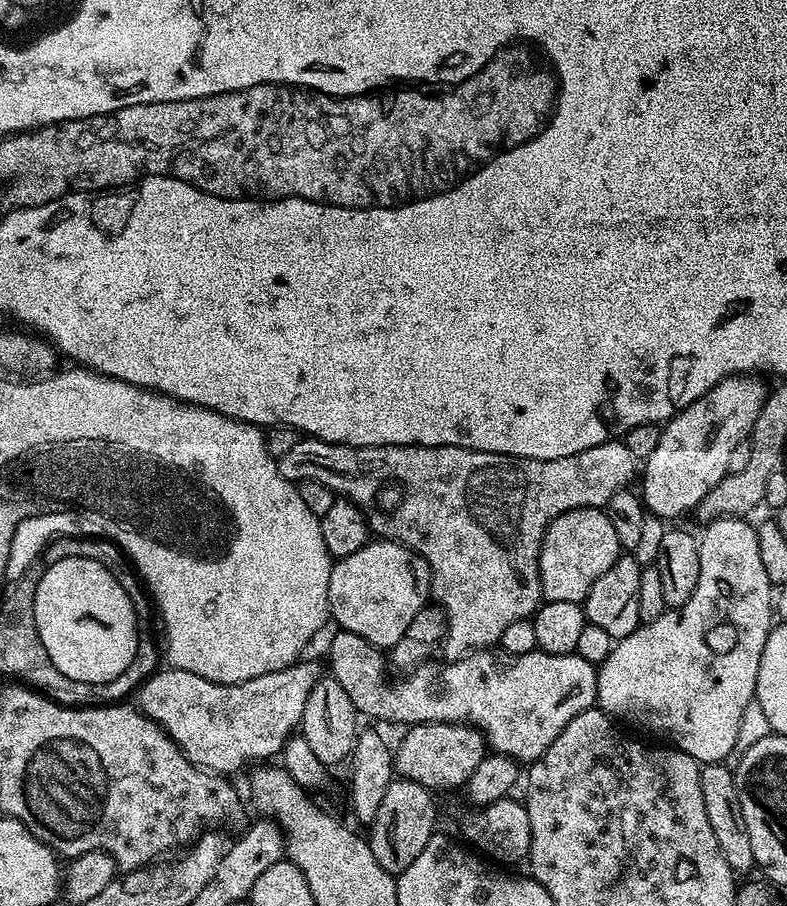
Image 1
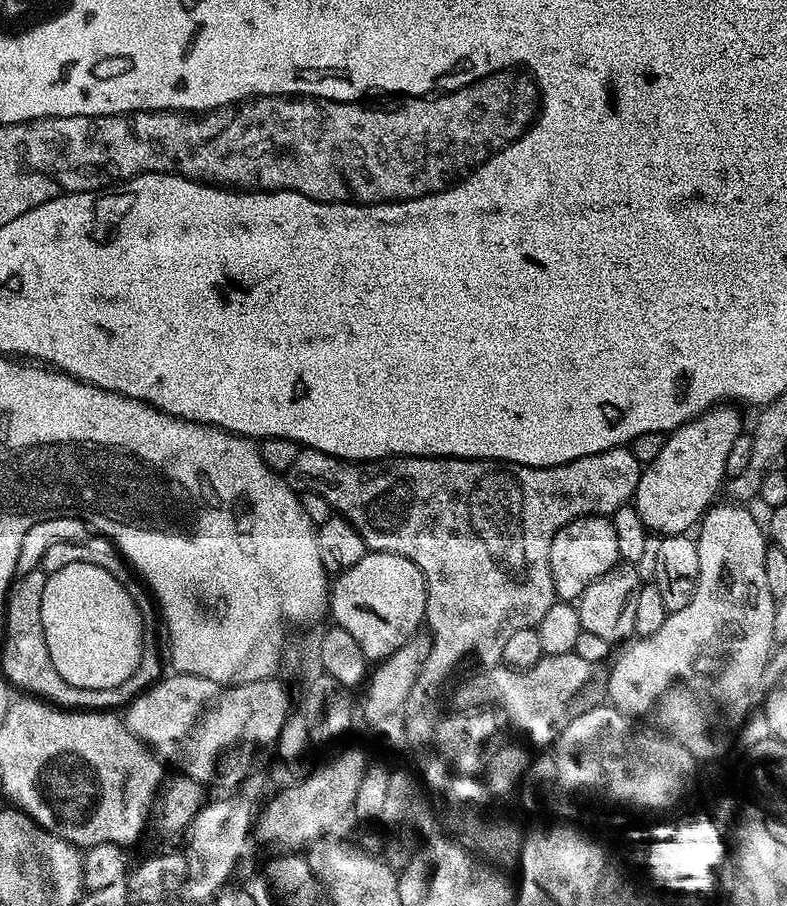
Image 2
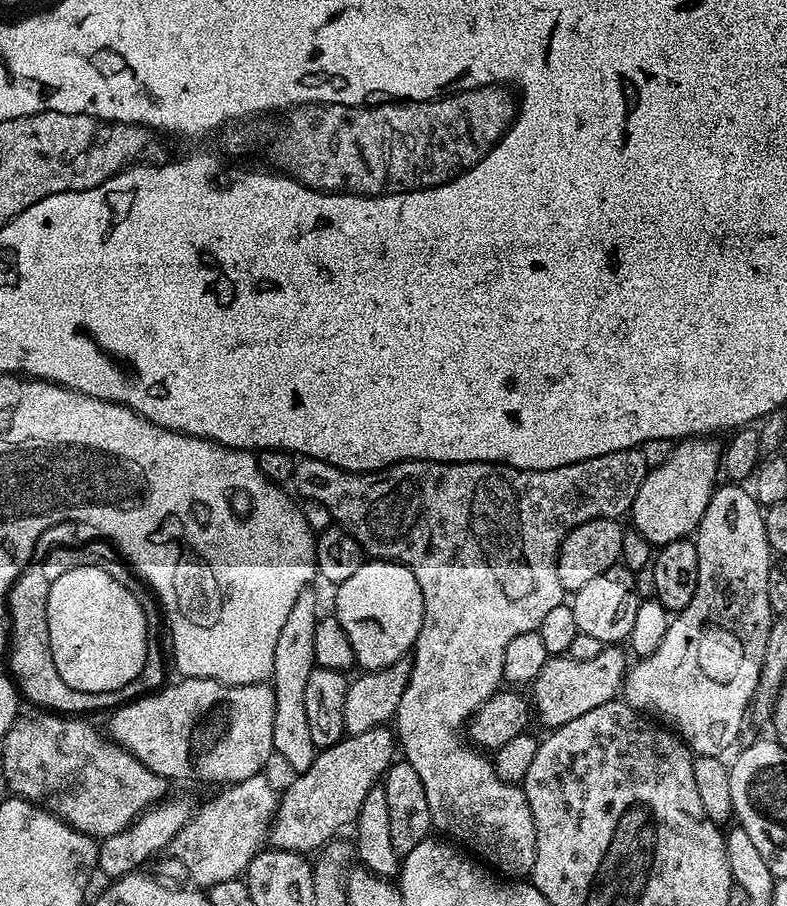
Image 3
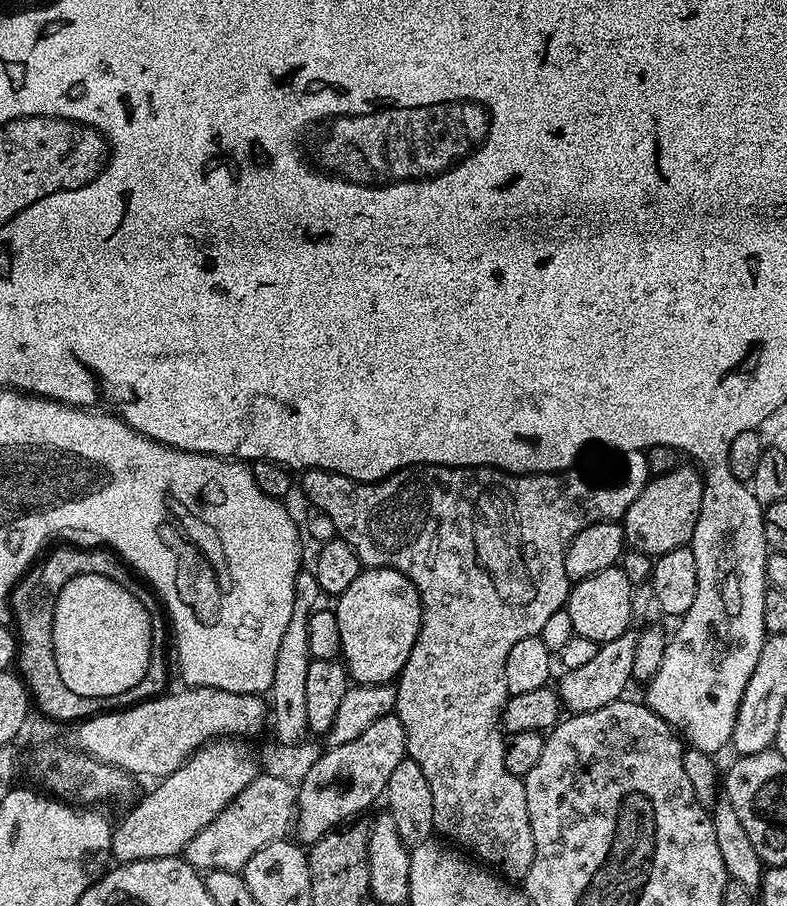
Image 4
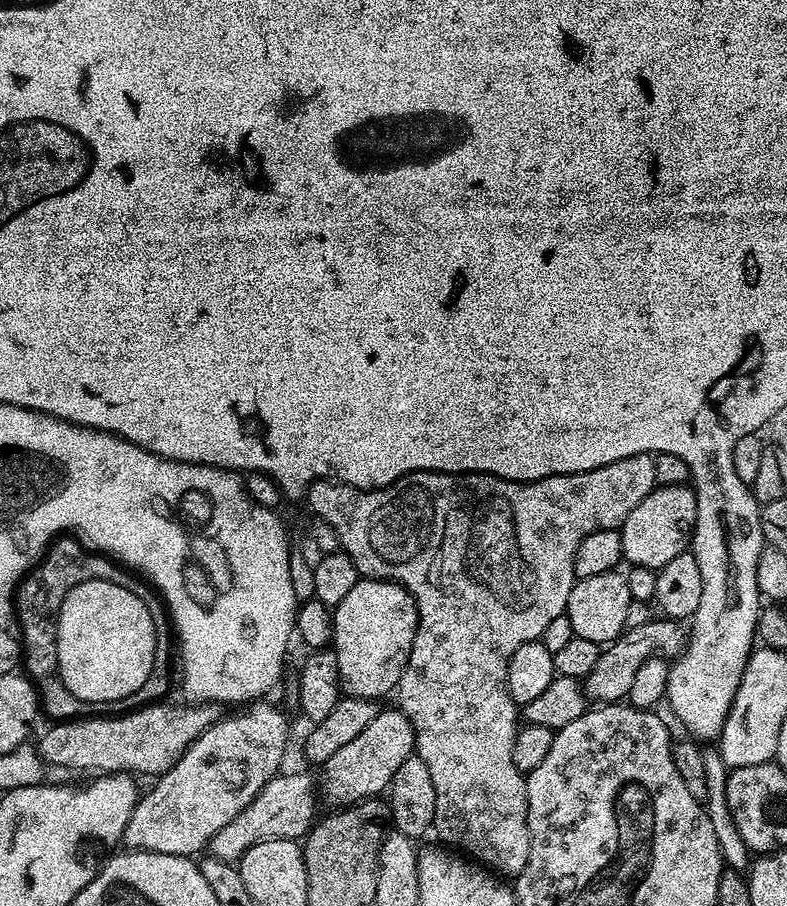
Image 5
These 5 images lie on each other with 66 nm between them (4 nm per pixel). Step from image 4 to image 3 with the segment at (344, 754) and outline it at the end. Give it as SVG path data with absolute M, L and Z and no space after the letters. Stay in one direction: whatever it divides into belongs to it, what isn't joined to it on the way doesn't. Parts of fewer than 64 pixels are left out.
M388 726L371 728L357 736L345 735L344 739L334 746L319 749L310 770L299 773L296 781L279 793L279 804L267 833L267 843L278 850L290 850L301 854L312 854L323 848L339 833L336 832L339 828L344 828L347 824L349 827L355 821L362 810L362 802L366 802L366 794L370 794L370 790L383 781L384 773L394 763L397 752L398 741L393 729Z

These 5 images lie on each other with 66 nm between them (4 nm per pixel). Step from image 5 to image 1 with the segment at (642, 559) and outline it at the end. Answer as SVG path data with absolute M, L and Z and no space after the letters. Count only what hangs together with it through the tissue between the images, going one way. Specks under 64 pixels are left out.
M744 374L738 376L727 376L718 386L714 386L698 402L686 406L671 420L663 425L658 446L654 446L654 454L650 454L642 464L642 476L644 481L638 487L639 495L642 497L645 509L651 515L660 517L665 522L672 522L675 516L684 516L691 513L718 482L728 475L730 466L730 454L738 442L749 439L754 429L760 422L760 411L764 405L764 399L768 397L769 389L764 388L760 378L753 378Z

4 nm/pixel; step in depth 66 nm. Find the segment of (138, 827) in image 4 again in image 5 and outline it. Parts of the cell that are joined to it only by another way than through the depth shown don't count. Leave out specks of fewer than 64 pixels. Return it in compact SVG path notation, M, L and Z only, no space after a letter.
M268 702L249 703L243 710L237 711L240 712L237 716L225 715L217 720L173 762L170 770L160 773L153 783L157 784L145 796L143 793L132 807L123 838L129 849L195 857L195 852L203 853L211 839L254 801L259 791L280 772L282 754L290 741L289 717L284 717L282 709L264 703Z

